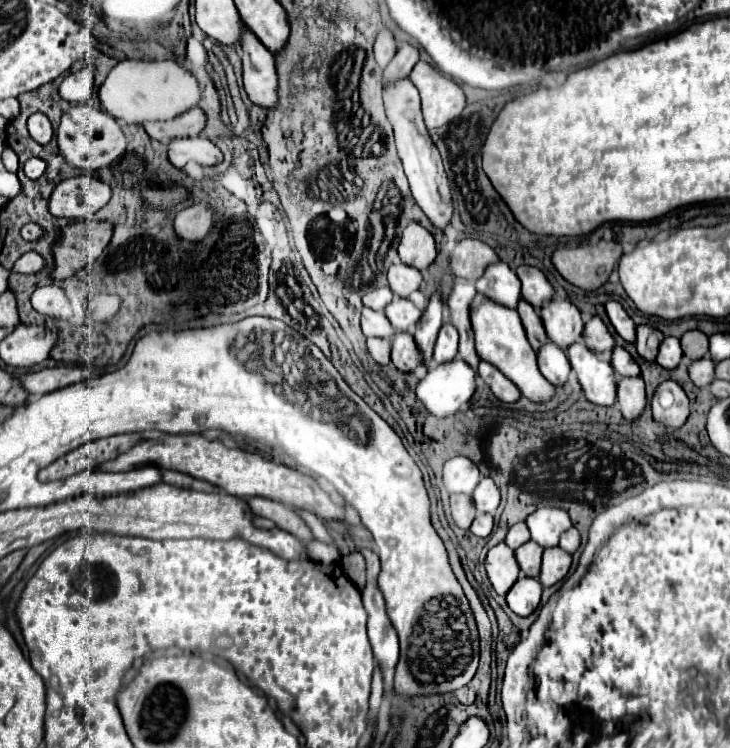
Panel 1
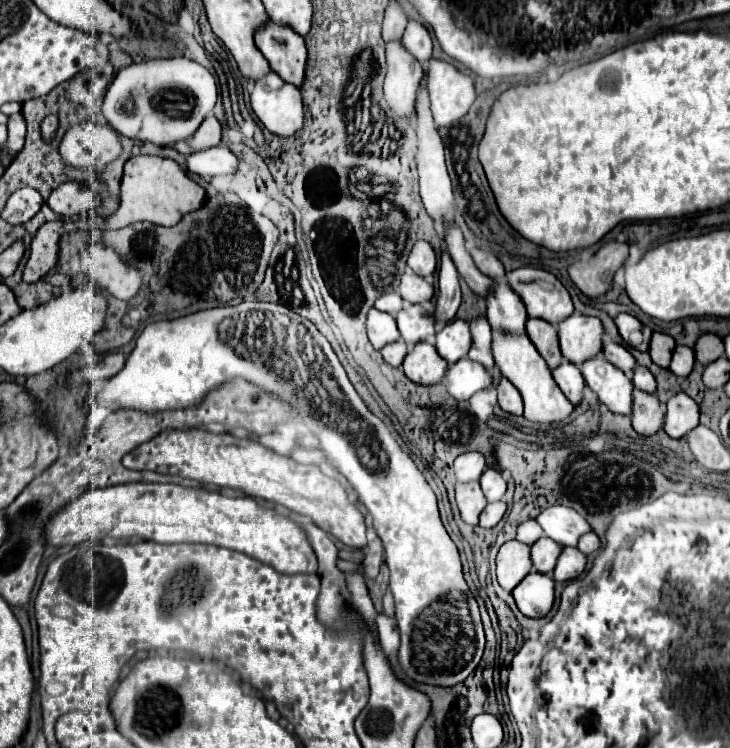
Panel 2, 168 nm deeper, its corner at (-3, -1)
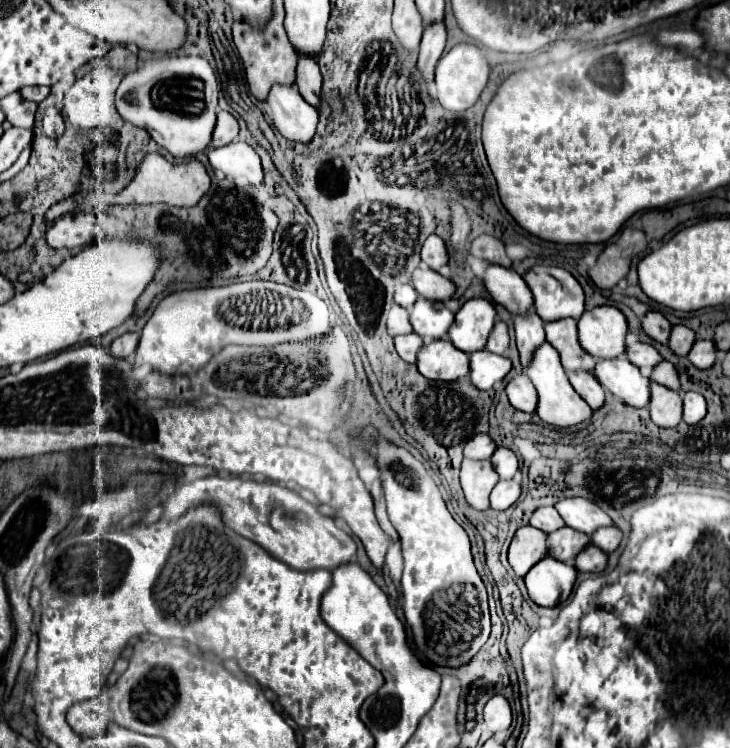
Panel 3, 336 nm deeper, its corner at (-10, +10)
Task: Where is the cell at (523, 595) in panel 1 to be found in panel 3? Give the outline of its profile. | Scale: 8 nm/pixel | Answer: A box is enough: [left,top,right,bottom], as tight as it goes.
[524,557,578,607]

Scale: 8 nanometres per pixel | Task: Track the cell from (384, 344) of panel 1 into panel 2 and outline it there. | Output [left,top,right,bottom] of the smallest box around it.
[381,340,407,366]

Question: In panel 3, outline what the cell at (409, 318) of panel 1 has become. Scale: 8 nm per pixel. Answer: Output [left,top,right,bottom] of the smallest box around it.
[410,297,454,341]

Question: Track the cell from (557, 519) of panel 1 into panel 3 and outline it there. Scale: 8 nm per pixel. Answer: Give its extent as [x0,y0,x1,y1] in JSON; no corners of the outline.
[556,497,614,535]

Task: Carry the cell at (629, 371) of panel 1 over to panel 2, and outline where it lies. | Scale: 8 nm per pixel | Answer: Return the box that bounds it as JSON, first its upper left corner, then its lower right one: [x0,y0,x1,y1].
[633,364,655,392]

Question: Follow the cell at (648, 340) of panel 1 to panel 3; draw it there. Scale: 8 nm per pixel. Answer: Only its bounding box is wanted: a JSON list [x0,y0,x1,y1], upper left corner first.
[668,325,696,355]

